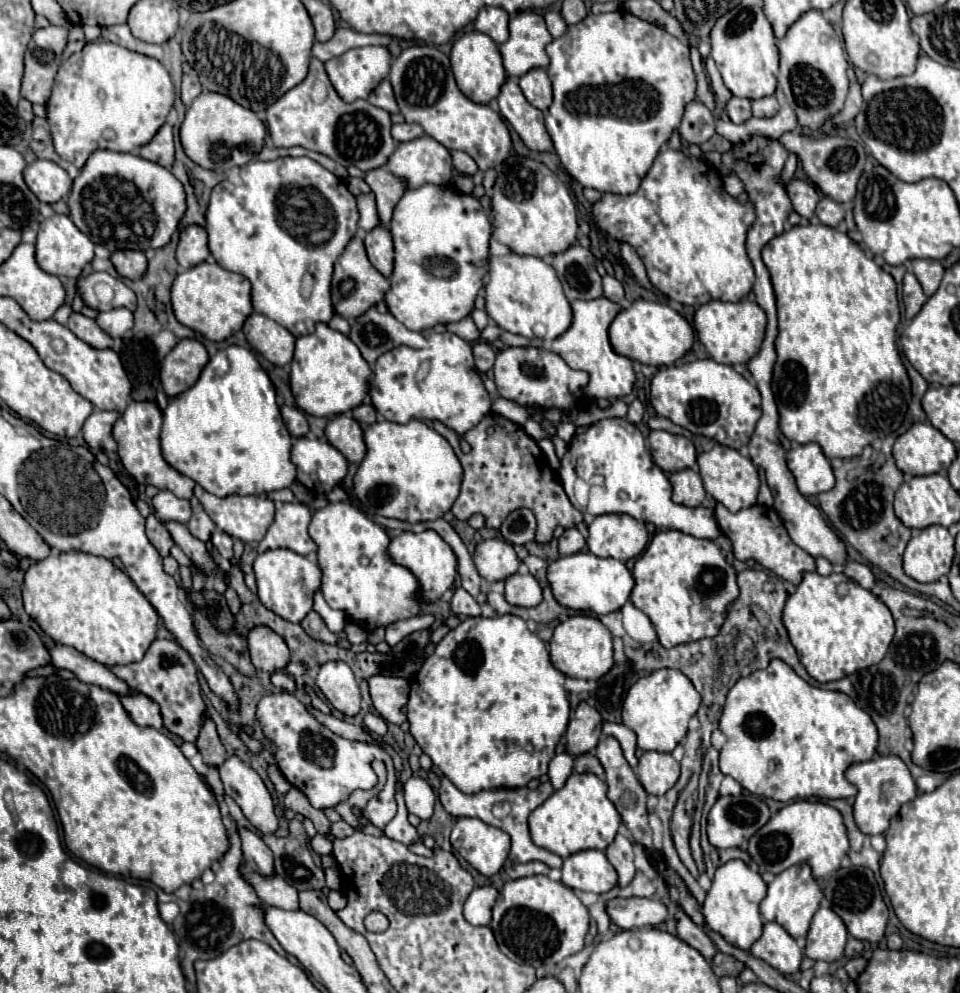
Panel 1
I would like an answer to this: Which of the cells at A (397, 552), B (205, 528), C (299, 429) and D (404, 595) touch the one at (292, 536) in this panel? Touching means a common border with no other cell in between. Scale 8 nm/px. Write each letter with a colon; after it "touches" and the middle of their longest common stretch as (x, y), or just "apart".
A: apart
B: apart
C: apart
D: touches (309, 534)

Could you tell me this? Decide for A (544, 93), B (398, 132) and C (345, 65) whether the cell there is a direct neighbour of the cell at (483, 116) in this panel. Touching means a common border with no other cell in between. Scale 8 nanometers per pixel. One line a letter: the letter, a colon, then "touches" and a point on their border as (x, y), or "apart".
A: apart
B: touches (415, 123)
C: touches (389, 68)

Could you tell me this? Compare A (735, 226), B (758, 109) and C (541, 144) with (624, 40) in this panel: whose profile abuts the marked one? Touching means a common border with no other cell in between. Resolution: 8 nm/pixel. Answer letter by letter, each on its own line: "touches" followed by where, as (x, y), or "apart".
A: touches (641, 178)
B: apart
C: touches (547, 131)

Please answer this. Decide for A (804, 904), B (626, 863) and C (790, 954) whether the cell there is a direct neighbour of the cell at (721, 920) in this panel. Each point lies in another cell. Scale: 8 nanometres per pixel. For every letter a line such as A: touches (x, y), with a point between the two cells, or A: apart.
A: touches (759, 904)
B: apart
C: touches (758, 937)

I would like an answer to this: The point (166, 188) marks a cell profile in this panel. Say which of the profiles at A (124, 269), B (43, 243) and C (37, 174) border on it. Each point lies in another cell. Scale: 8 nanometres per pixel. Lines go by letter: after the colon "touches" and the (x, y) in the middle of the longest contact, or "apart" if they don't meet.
A: touches (130, 249)
B: touches (81, 231)
C: touches (70, 189)

